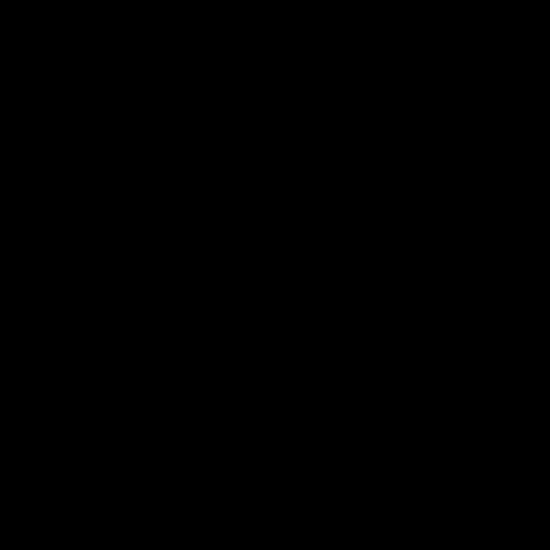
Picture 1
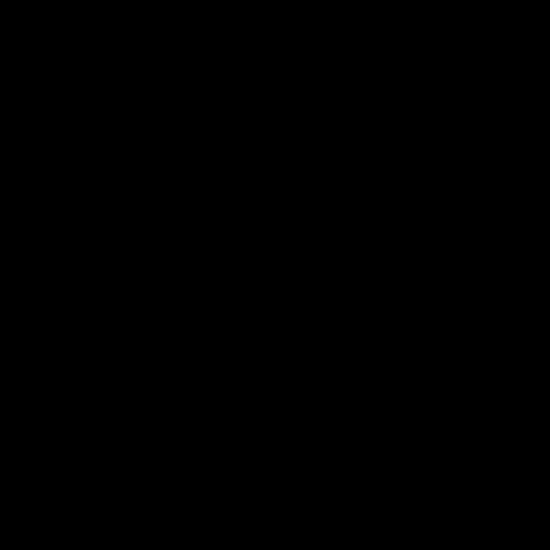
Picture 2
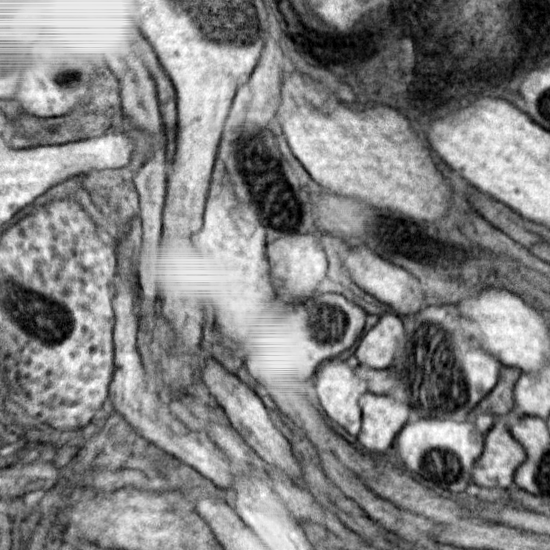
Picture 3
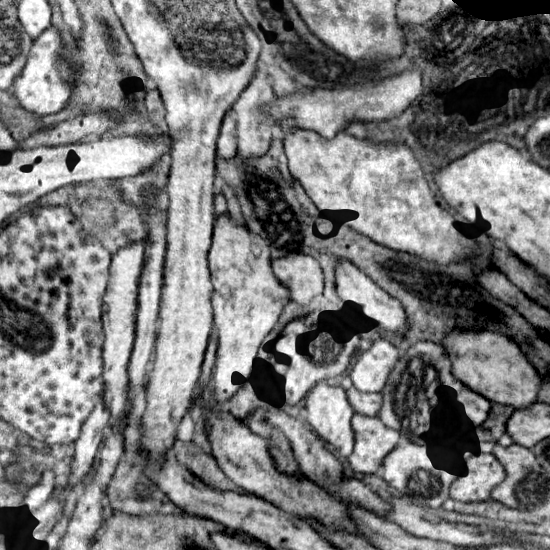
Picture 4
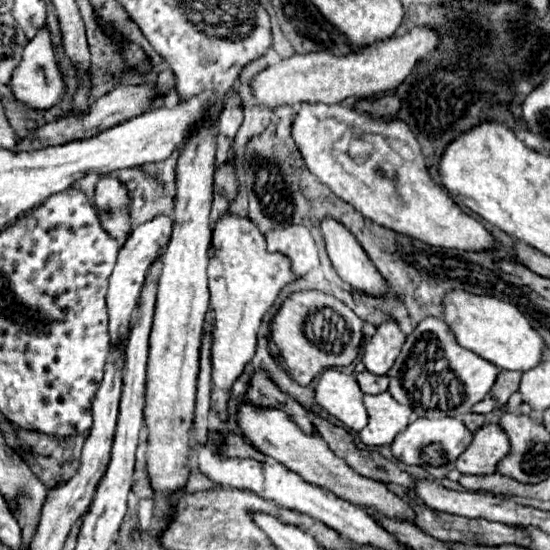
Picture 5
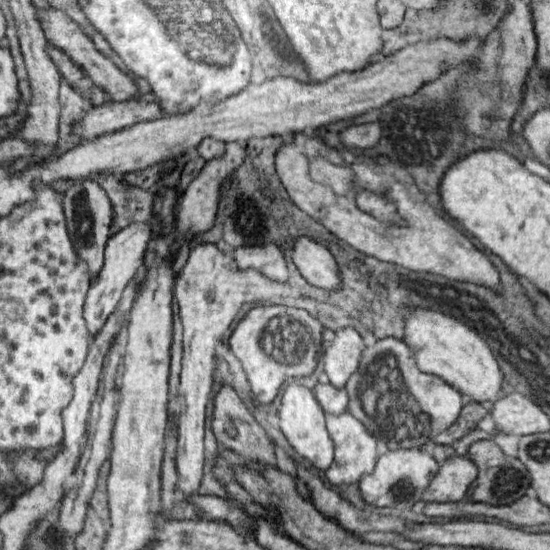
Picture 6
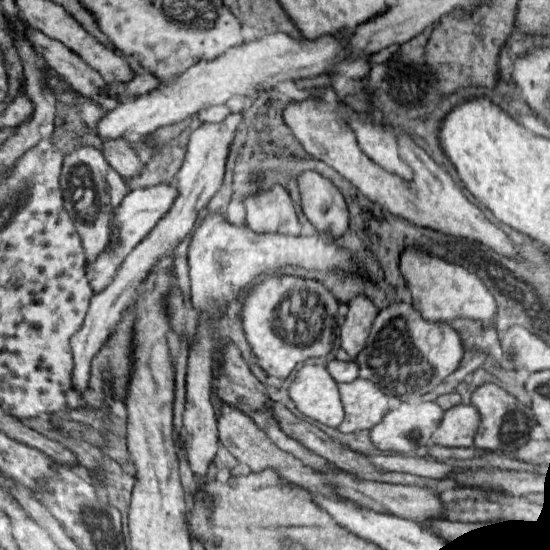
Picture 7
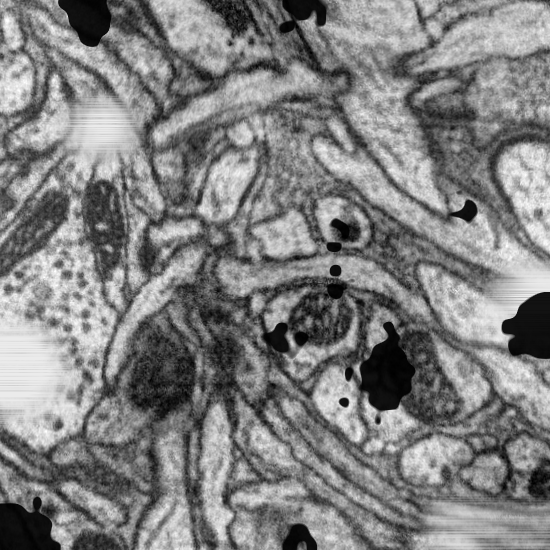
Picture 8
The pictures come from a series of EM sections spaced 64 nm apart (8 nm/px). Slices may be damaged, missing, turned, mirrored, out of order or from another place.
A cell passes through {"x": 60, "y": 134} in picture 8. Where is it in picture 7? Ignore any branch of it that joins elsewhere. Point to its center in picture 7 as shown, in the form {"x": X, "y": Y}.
{"x": 19, "y": 110}

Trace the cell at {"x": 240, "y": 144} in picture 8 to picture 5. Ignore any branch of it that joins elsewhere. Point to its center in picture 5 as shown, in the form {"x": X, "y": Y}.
{"x": 229, "y": 124}

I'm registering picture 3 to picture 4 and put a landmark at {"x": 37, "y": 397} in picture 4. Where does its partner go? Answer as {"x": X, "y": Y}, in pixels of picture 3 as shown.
{"x": 50, "y": 387}

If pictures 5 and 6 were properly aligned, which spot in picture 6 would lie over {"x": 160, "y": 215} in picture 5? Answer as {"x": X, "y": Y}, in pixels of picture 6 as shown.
{"x": 131, "y": 227}

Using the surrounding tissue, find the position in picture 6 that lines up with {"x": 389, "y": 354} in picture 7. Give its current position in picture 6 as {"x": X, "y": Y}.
{"x": 376, "y": 391}

